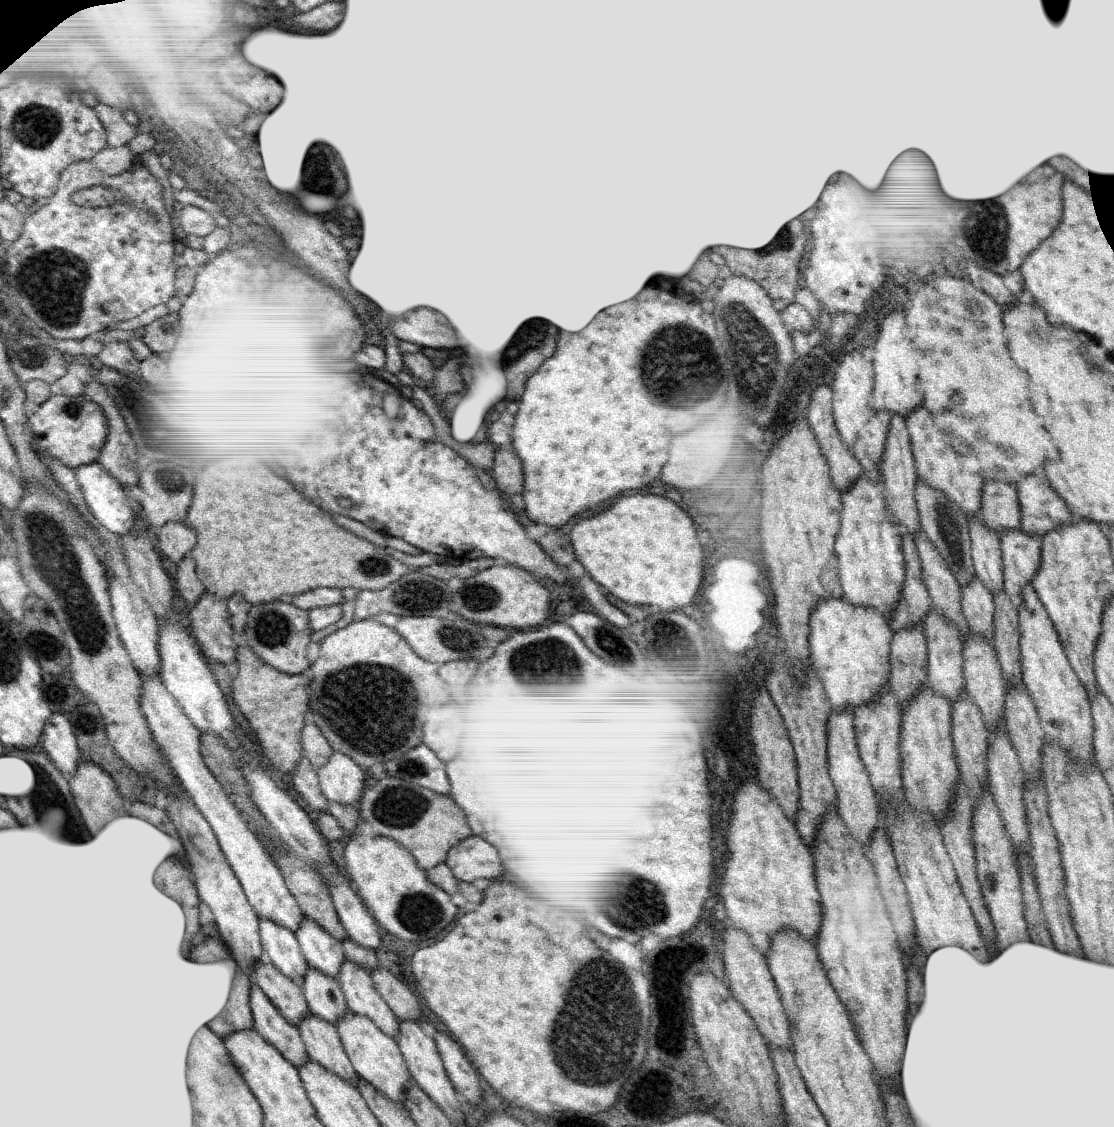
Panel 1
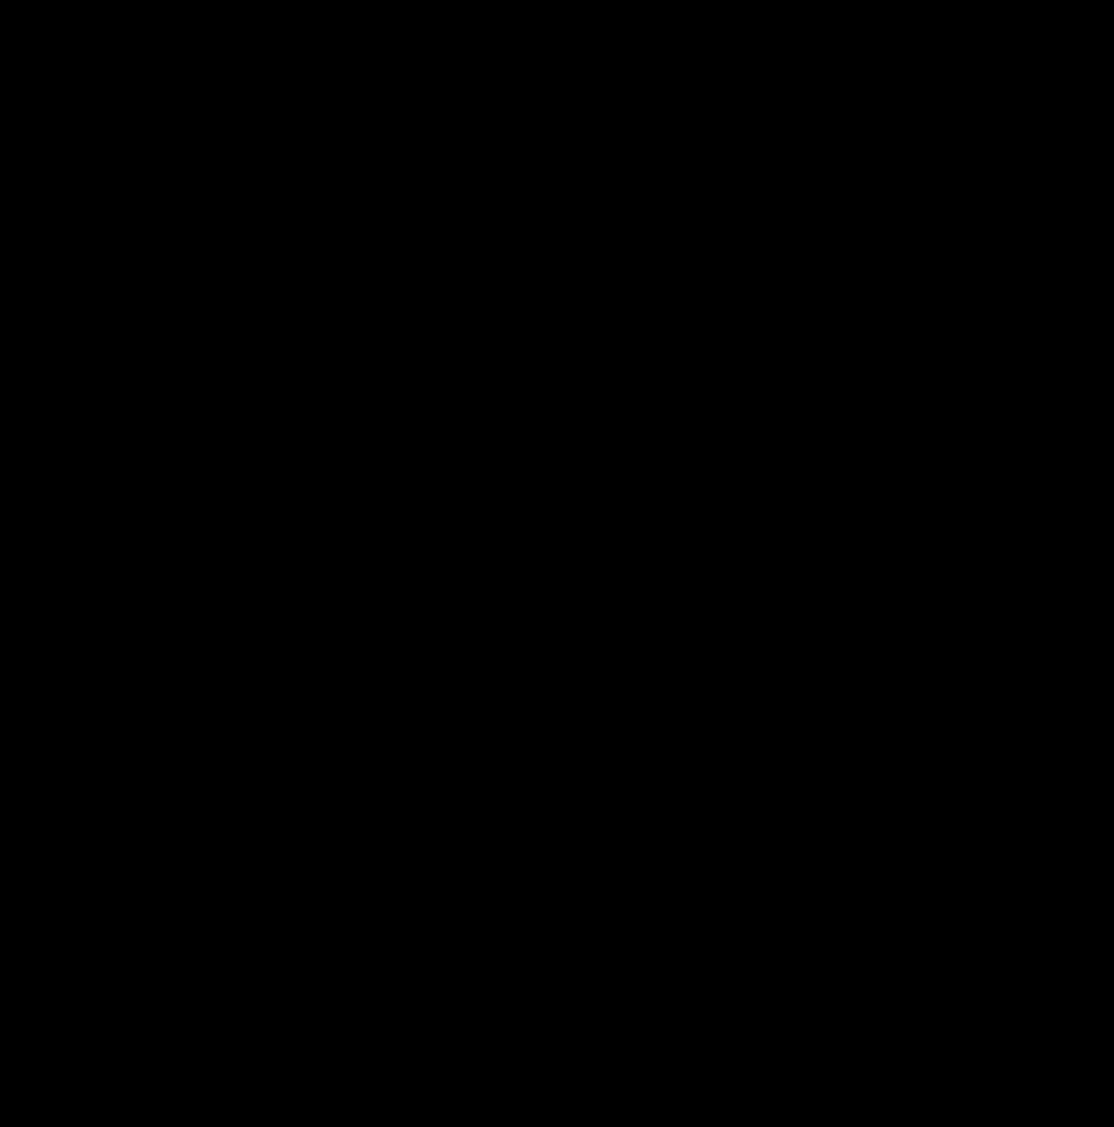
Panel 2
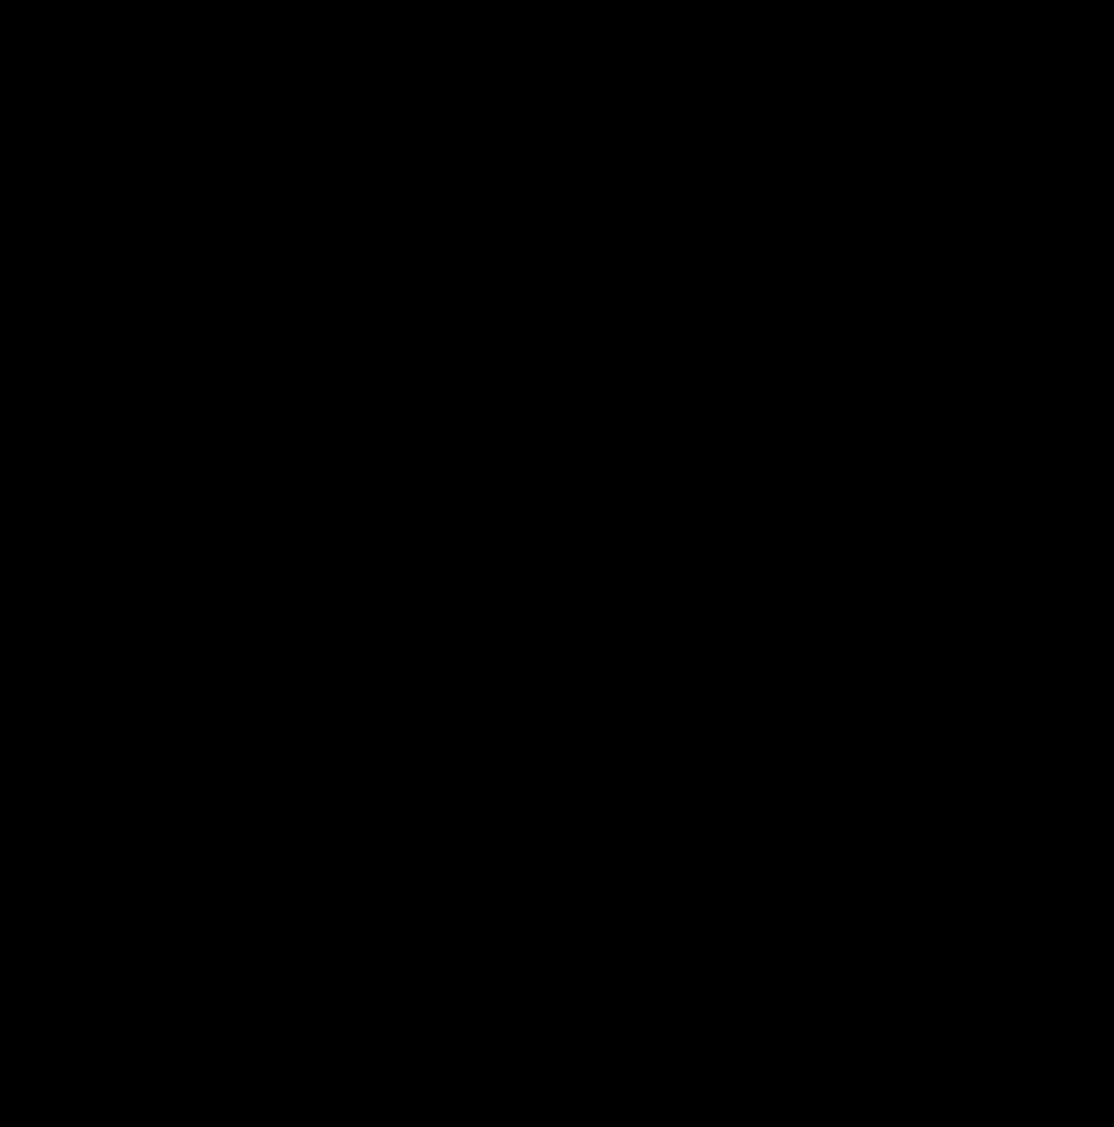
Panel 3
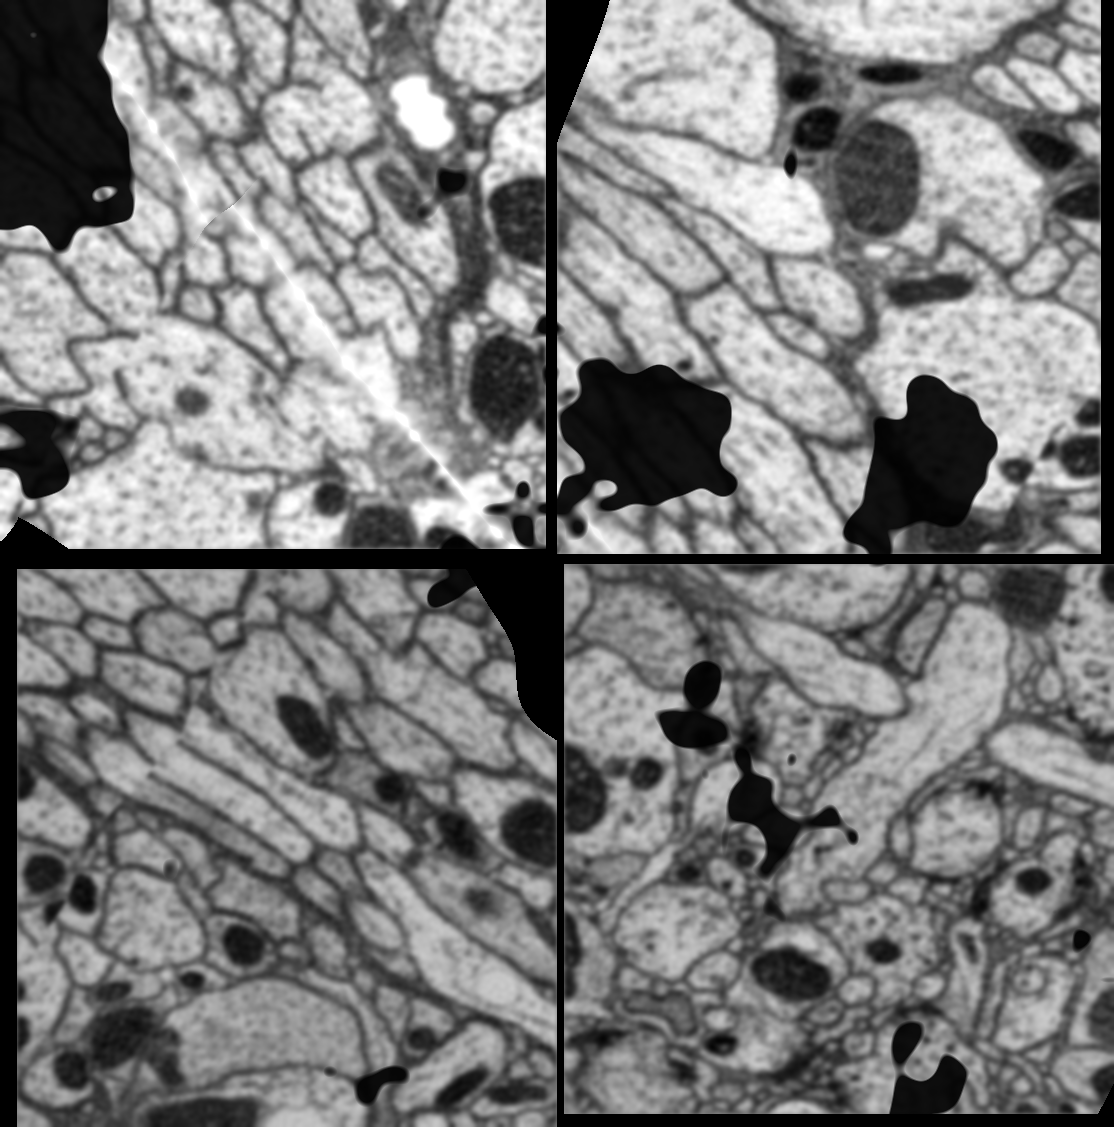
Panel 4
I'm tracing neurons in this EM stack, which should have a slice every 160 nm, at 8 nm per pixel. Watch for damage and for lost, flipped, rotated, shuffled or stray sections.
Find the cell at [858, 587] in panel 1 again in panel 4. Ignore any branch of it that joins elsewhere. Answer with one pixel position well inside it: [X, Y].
[328, 184]

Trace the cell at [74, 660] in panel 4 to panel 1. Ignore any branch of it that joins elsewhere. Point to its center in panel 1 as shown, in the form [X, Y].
[322, 1042]

